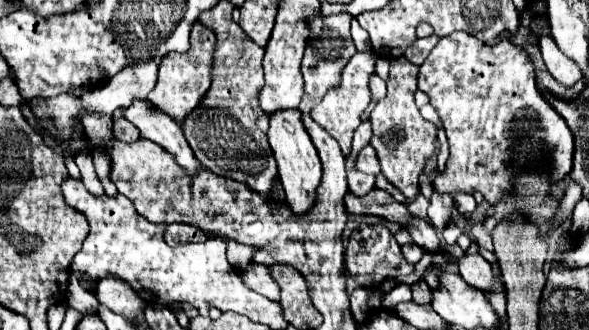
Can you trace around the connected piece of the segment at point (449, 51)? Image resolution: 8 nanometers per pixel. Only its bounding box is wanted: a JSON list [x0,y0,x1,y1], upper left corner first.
[418,31,572,205]

